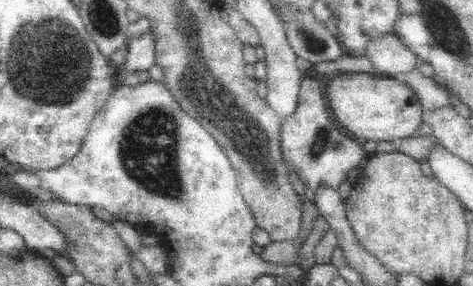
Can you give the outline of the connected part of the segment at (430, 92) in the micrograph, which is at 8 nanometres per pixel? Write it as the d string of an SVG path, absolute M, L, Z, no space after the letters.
M414 68L400 78L411 86L424 110L435 110L442 106L454 108L449 98L450 91L432 77L425 77L418 68Z

